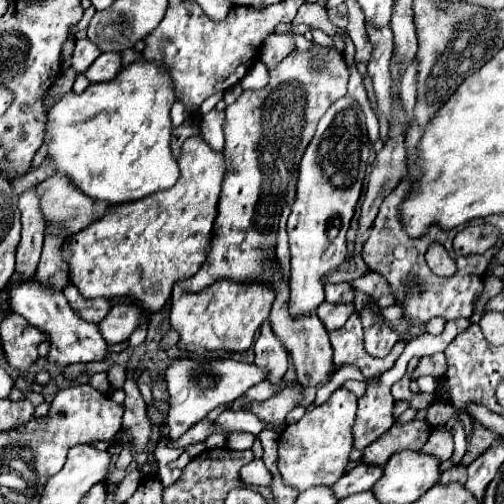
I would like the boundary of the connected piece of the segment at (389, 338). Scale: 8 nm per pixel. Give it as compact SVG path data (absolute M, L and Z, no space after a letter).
M369 304L363 306L359 316L363 322L363 330L365 330L365 350L369 350L369 354L379 356L379 358L389 354L393 344L399 340L397 332L389 328Z

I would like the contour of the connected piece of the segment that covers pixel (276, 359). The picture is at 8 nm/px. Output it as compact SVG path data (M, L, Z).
M265 320L261 326L261 336L255 342L255 366L263 366L269 370L269 376L265 378L273 386L277 386L288 369L289 356L283 348L283 344L275 338L269 322Z

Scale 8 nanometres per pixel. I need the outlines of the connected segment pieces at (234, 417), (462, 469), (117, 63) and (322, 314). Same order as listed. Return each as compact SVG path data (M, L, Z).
M225 410L215 422L217 422L217 426L221 426L221 428L251 432L251 434L259 434L261 430L269 428L259 416L255 416L253 412L247 412L247 410L239 410L239 412Z
M457 464L457 466L449 468L449 470L445 470L441 474L441 482L443 484L449 484L449 482L461 482L461 484L465 484L467 482L467 466Z
M105 52L83 72L83 76L89 78L89 82L107 82L113 80L113 76L117 76L119 70L121 70L121 54Z
M323 302L317 308L317 316L325 324L327 330L341 328L353 312L355 312L355 304L329 304L329 302Z

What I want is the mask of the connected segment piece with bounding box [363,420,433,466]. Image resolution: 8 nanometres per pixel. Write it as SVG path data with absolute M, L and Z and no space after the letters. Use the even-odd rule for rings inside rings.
M411 420L407 424L395 422L387 434L363 450L363 462L383 466L399 450L421 450L431 432L433 428L427 420Z

